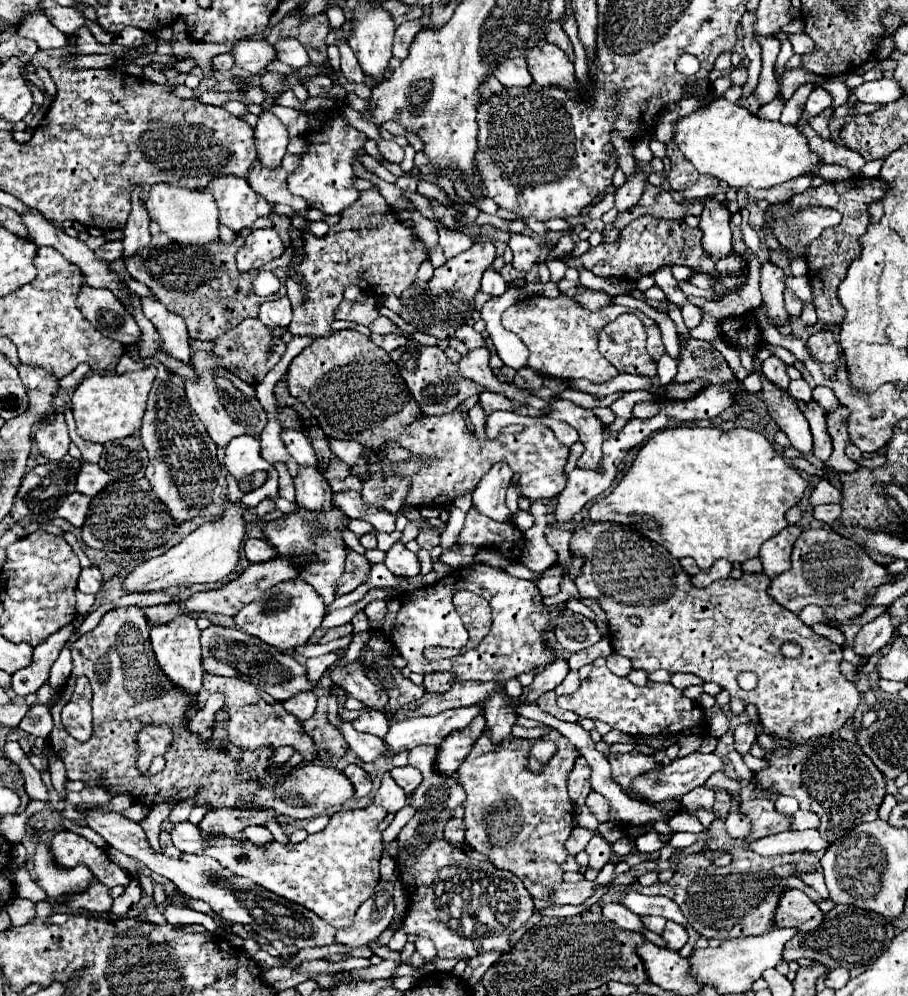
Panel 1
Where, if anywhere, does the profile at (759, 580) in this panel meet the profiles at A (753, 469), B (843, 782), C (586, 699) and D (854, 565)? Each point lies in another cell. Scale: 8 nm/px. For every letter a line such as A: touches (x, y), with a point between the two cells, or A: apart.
A: touches (636, 531)
B: touches (815, 737)
C: touches (689, 673)
D: touches (777, 602)

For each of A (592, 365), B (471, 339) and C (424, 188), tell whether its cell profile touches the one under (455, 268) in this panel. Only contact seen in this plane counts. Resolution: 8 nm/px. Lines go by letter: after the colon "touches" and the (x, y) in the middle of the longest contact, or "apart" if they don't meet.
A: apart
B: touches (460, 327)
C: apart

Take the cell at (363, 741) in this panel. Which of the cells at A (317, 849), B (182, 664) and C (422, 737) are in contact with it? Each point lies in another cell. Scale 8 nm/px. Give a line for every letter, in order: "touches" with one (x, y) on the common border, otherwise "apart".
A: apart
B: apart
C: touches (386, 747)

